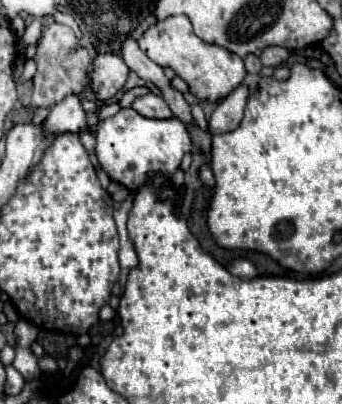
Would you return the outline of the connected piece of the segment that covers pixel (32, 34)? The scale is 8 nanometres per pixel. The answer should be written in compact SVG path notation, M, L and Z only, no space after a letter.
M34 18L32 24L26 28L26 32L22 36L22 42L24 44L36 44L38 38L40 38L40 32L42 32L42 20L40 18Z

